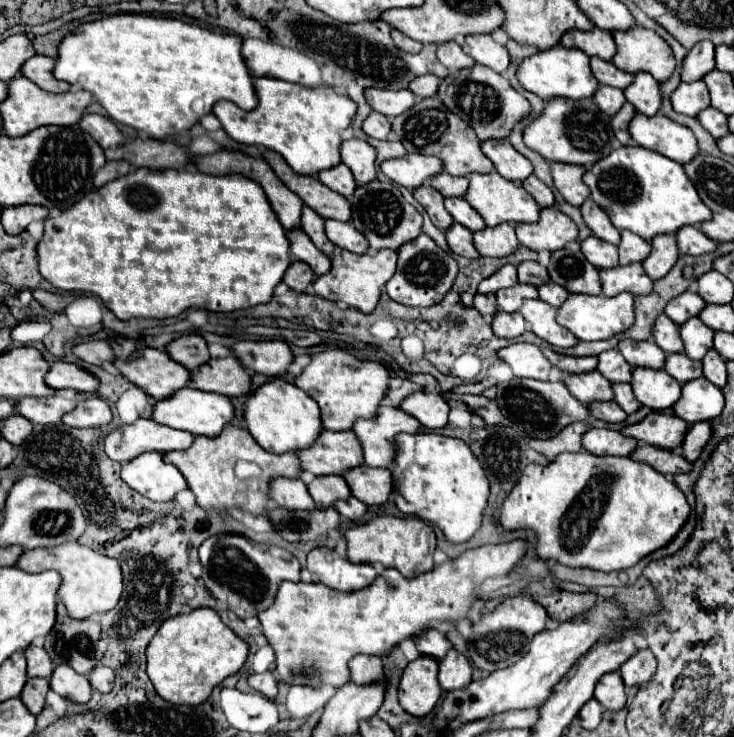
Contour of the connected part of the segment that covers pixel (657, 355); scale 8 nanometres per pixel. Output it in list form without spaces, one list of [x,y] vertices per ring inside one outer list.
[[[624,339],[618,345],[620,353],[632,367],[648,367],[648,369],[662,369],[666,363],[666,353],[654,341],[630,341]]]

